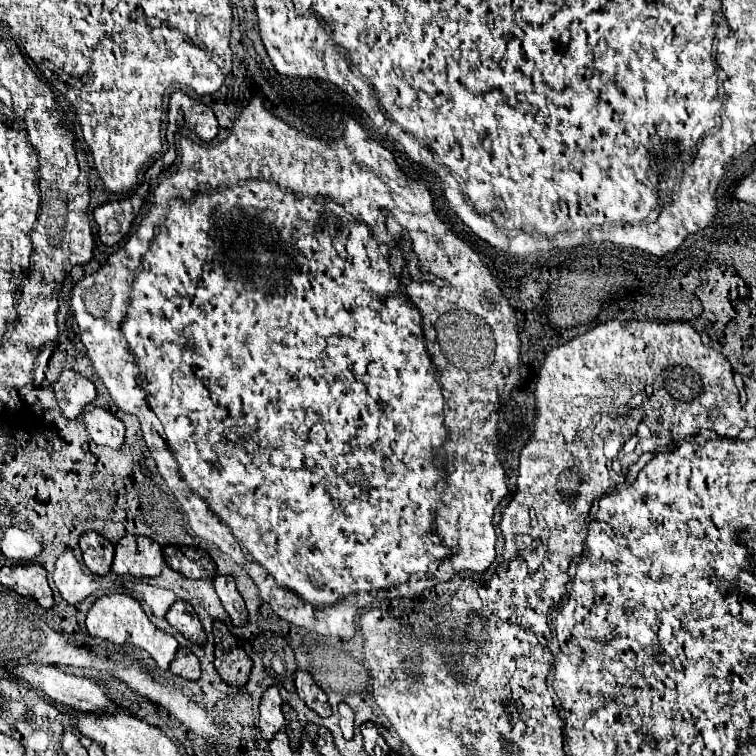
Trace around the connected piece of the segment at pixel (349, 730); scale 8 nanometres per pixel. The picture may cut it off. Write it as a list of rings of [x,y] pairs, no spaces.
[[[344,702],[338,706],[338,710],[340,710],[340,728],[342,728],[342,734],[344,734],[346,740],[350,740],[354,736],[354,712]]]

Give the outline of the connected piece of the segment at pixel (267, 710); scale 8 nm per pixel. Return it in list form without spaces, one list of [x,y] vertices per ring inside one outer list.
[[[270,686],[262,694],[260,702],[260,732],[266,740],[270,740],[278,730],[284,726],[284,716],[282,716],[282,698],[278,694],[276,686]]]

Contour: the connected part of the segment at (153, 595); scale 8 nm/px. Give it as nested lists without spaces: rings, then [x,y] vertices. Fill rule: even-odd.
[[[144,586],[144,602],[152,608],[154,616],[162,618],[174,602],[174,592],[156,586]]]

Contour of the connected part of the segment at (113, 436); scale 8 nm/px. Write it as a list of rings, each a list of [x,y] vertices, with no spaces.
[[[88,404],[80,420],[84,422],[90,438],[94,440],[96,446],[108,446],[114,450],[120,450],[124,444],[124,424],[106,412],[104,408],[98,408],[94,404]]]

